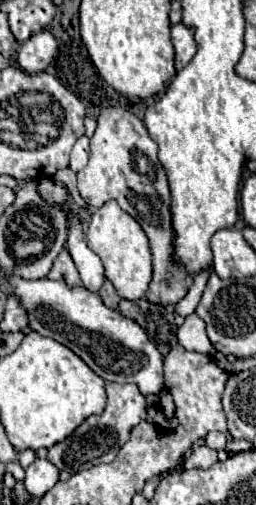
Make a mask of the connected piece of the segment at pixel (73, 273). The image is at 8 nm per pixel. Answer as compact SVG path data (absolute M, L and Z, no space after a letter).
M64 247L62 251L60 251L60 255L56 257L56 261L54 261L54 267L52 267L52 271L48 273L48 279L64 279L68 285L82 285L80 283L80 275L78 275L78 271L76 271L76 267L74 267L74 263L72 263L72 257L68 255L68 247Z

